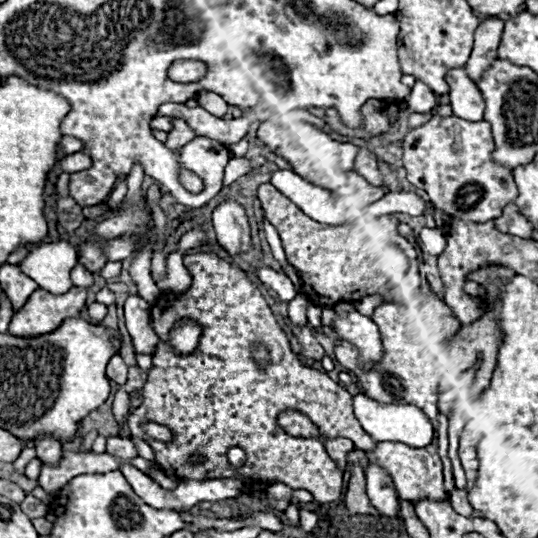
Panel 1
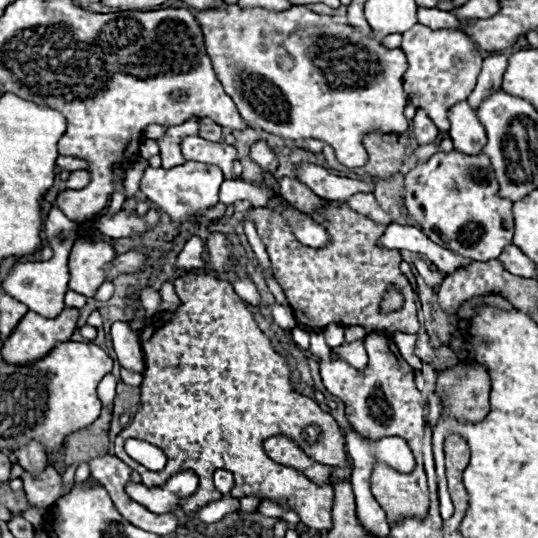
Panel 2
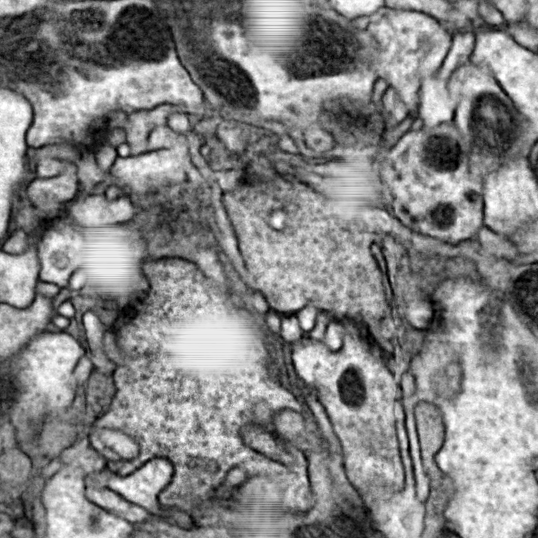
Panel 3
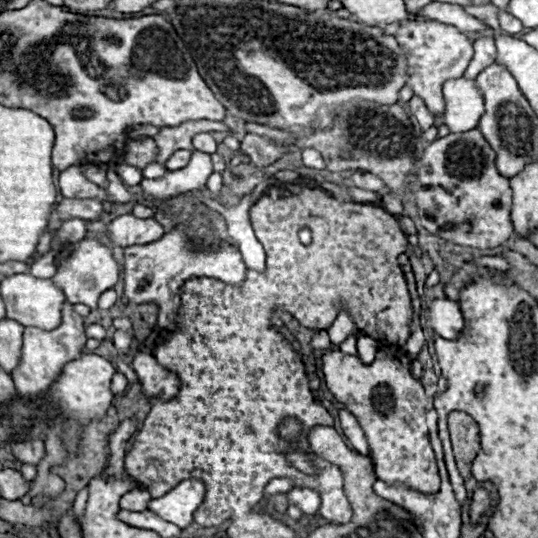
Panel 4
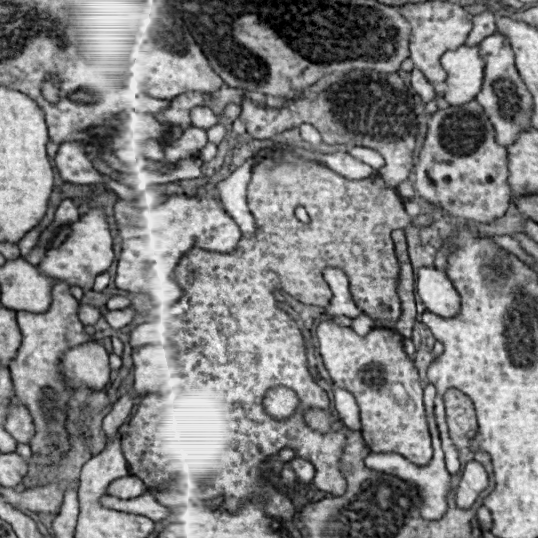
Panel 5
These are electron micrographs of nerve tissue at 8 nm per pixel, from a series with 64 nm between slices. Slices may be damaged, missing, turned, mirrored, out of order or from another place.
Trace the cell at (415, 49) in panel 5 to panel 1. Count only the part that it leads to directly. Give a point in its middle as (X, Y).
(437, 30)

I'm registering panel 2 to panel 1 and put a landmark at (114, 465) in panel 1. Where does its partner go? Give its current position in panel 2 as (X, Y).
(101, 488)

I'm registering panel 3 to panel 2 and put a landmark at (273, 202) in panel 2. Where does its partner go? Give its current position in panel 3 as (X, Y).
(242, 188)

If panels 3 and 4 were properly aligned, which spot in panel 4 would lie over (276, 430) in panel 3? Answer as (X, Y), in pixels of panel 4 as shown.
(310, 445)

